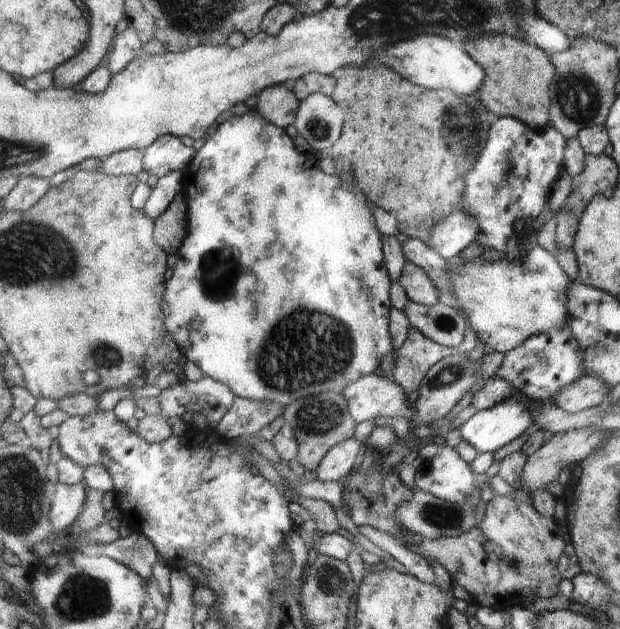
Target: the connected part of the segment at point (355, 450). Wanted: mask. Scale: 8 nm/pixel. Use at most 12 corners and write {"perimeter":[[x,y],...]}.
{"perimeter":[[357,438],[330,448],[319,481],[343,481],[367,448]]}

